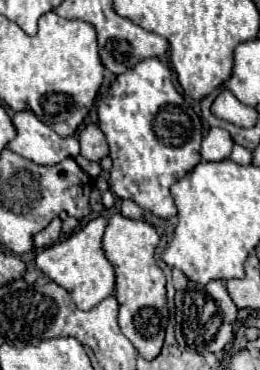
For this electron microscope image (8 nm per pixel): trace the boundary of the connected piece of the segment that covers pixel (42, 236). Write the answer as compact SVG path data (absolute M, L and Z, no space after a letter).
M55 217L43 231L39 231L35 235L35 247L45 249L45 247L55 245L59 241L59 233L61 233L61 219Z

